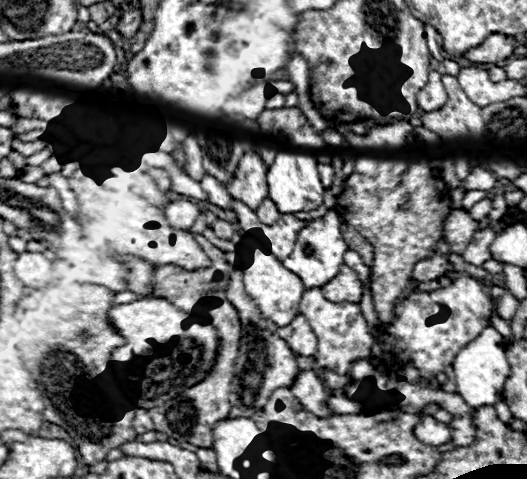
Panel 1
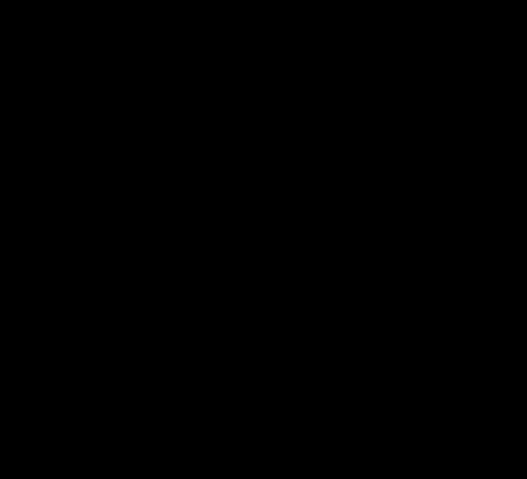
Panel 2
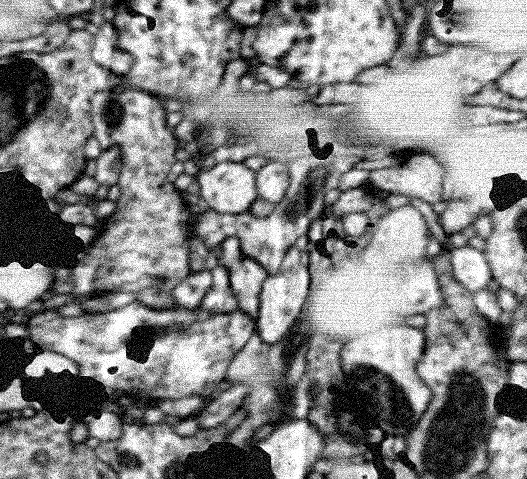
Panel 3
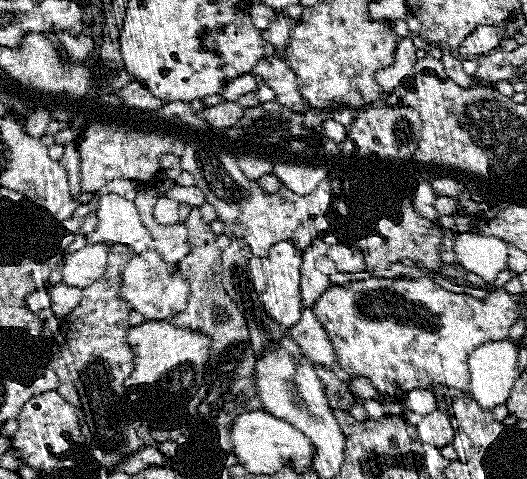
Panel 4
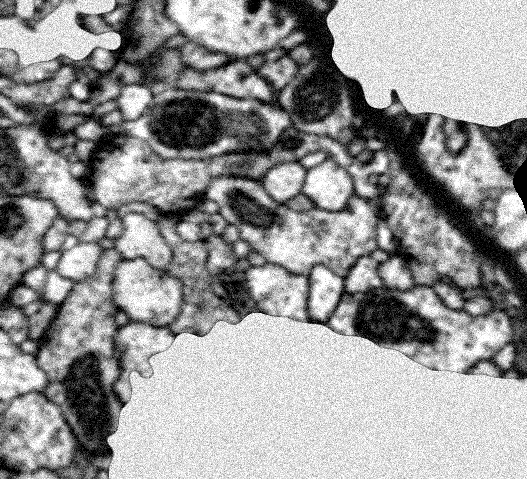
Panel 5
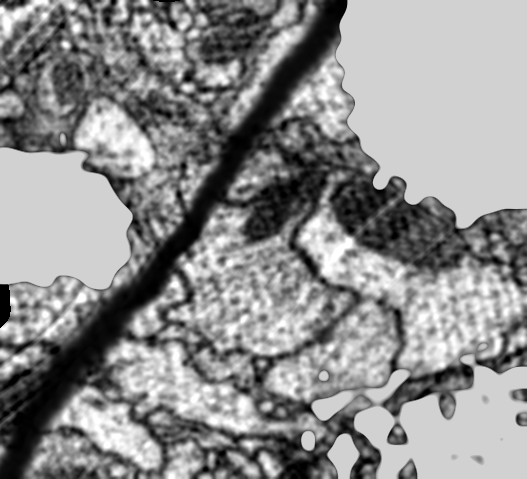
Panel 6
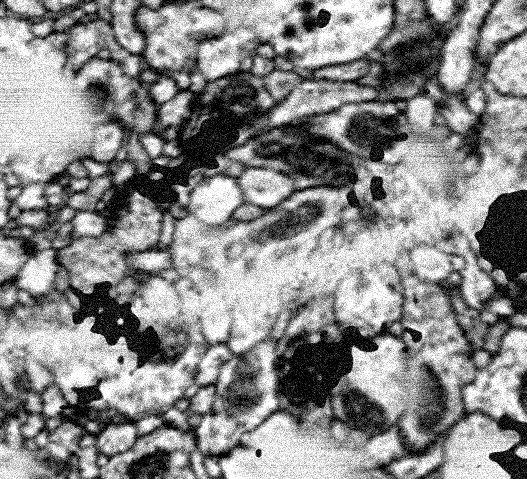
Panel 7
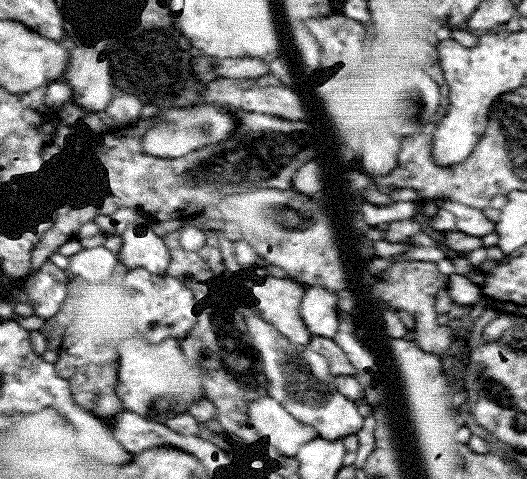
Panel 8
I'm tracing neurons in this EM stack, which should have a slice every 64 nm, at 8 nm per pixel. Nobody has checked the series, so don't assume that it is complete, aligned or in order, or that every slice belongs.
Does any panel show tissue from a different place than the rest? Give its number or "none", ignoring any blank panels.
6

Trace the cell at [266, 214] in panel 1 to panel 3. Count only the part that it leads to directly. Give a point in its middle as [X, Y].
[259, 208]

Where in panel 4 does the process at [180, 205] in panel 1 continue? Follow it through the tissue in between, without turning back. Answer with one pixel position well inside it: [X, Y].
[168, 211]

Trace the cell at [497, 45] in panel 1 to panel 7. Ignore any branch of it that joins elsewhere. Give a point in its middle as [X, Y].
[19, 0]

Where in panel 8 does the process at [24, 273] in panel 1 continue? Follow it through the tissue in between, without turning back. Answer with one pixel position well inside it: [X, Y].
[94, 267]

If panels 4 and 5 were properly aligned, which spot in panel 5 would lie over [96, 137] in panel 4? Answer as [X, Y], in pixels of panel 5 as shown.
[114, 160]

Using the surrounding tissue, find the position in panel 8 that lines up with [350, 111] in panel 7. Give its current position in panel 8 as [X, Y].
[219, 108]

